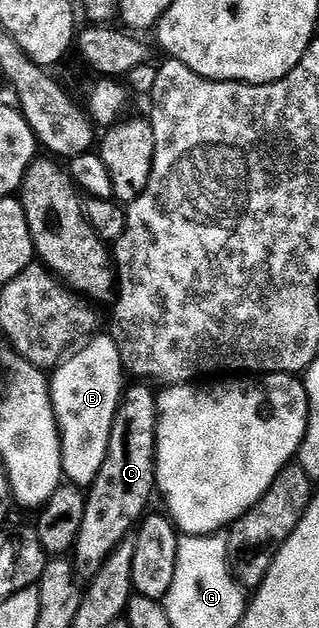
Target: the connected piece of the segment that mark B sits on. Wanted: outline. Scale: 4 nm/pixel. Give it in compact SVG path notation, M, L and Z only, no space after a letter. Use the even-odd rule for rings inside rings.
M98 335L61 361L51 376L54 414L61 433L64 477L87 490L97 480L107 458L111 430L127 391L125 363L112 335Z

